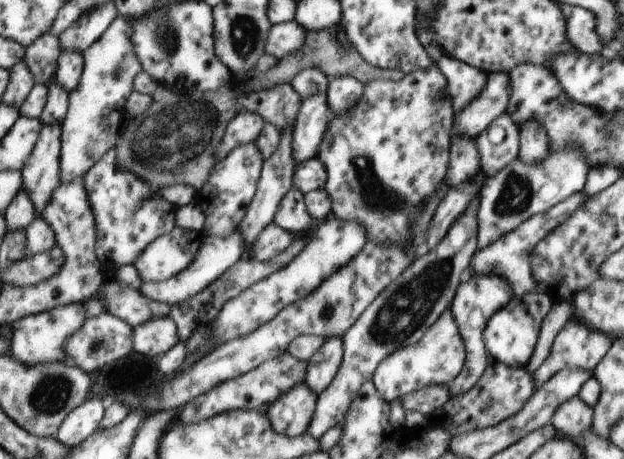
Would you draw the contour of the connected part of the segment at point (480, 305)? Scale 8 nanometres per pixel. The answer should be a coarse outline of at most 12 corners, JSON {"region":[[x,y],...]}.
{"region":[[497,273],[467,276],[450,308],[466,346],[448,386],[465,395],[491,359],[483,331],[515,294]]}

